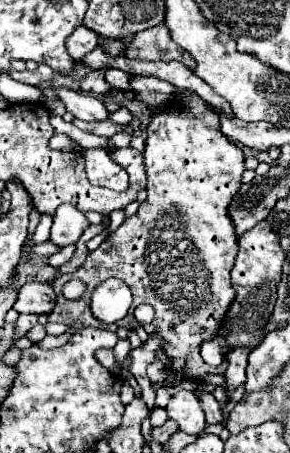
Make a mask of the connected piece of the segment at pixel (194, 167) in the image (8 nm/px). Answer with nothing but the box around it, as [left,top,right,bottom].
[47,93,245,379]

